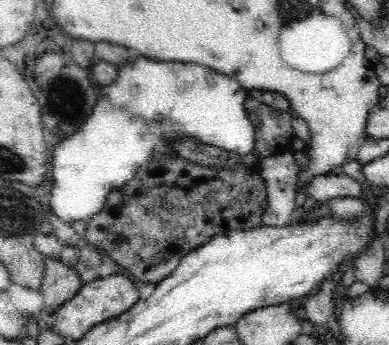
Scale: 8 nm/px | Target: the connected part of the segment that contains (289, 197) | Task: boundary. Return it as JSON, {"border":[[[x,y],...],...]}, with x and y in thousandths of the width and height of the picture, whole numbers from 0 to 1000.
{"border":[[[751,441],[692,452],[671,464],[671,499],[686,554],[681,614],[671,652],[730,658],[758,609],[761,528],[769,484],[756,472]]]}

